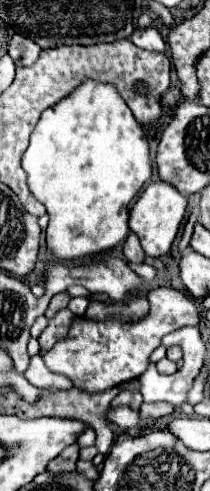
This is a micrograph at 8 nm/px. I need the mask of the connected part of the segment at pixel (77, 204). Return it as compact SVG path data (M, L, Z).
M84 82L72 96L60 100L40 116L30 136L30 146L22 156L22 168L28 174L32 194L46 206L50 216L46 228L48 252L62 262L96 256L124 244L130 232L128 206L152 174L148 142L142 126L136 122L116 88L98 82Z

